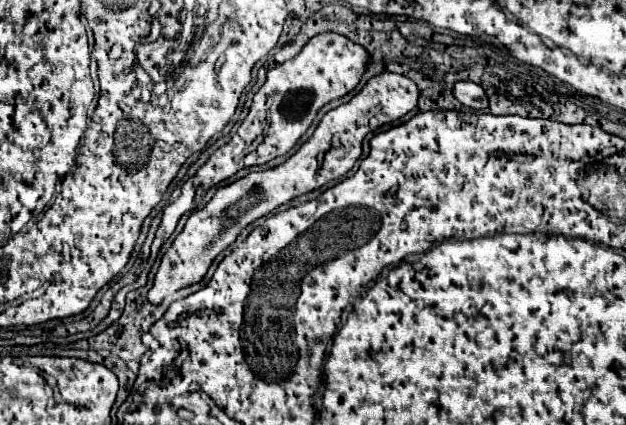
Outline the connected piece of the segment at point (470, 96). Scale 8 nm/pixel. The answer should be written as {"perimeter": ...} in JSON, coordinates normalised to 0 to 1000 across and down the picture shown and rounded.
{"perimeter":[[[748,188],[728,193],[722,216],[725,216],[728,235],[735,235],[735,240],[738,240],[741,249],[748,249],[748,254],[770,259],[770,254],[780,249],[776,216],[770,212],[770,202],[764,202],[764,198],[757,198],[757,193],[748,193]]]}

